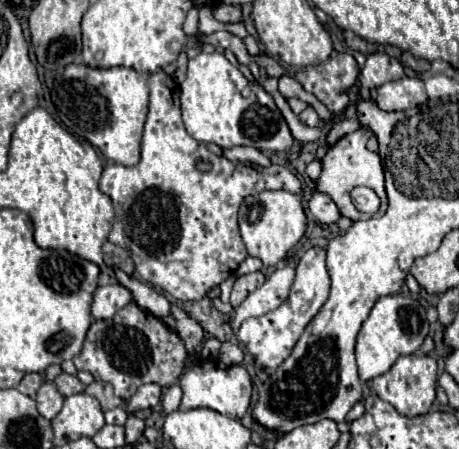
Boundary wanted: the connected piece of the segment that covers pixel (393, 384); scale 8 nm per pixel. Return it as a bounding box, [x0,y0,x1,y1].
[370,354,436,416]

